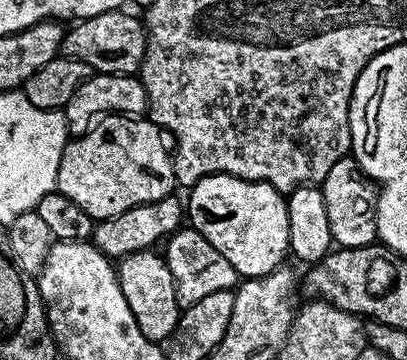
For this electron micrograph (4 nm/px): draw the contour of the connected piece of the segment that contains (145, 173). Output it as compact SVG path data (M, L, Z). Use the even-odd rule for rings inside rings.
M108 114L107 117L101 118L99 123L97 123L92 130L88 130L85 134L72 137L70 141L68 141L66 148L63 149L61 164L57 168L57 180L55 181L55 185L58 193L69 196L69 200L73 200L73 204L77 204L77 208L85 208L85 212L89 212L89 216L93 220L112 218L134 206L149 204L150 202L156 202L157 200L168 197L168 195L172 193L171 186L174 187L176 185L175 168L172 155L169 153L169 150L167 154L167 146L163 143L162 137L164 138L164 135L161 133L160 127L156 126L154 122L148 120L146 117L128 118L122 114Z

